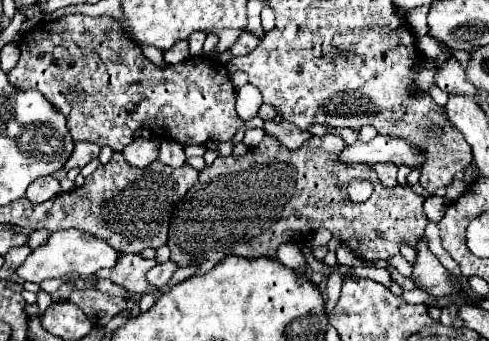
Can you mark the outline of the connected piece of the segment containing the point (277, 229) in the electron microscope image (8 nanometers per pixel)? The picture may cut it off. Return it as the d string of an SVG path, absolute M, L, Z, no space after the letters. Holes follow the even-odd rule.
M324 133L322 137L312 137L302 143L300 149L286 149L276 137L266 135L262 143L254 149L248 149L242 157L218 157L212 165L200 171L196 185L186 193L186 197L176 205L170 231L168 231L168 247L172 251L172 261L178 267L188 267L192 263L198 265L198 271L208 273L216 263L220 263L228 255L240 255L246 259L254 257L276 257L276 249L280 243L304 243L306 233L312 235L320 227L332 231L344 245L348 245L362 259L388 259L398 253L400 243L408 243L414 247L414 241L422 237L428 219L424 215L424 197L416 195L410 187L384 187L370 165L346 165L338 159L344 149L344 141L334 133ZM354 177L372 179L374 193L364 203L352 203L348 199L348 183Z

